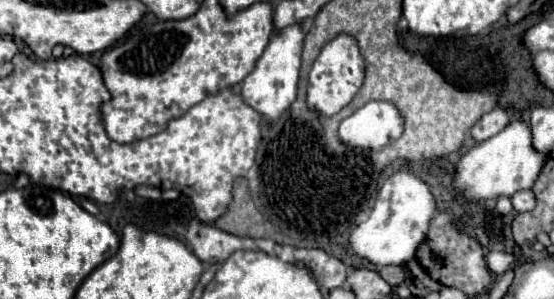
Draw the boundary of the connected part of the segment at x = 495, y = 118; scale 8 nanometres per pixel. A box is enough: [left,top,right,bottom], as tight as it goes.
[471,105,509,141]

